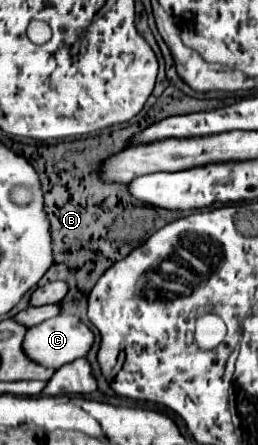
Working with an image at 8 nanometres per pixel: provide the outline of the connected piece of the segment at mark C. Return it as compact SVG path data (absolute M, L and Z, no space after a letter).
M57 315L53 319L39 323L37 327L29 327L23 339L25 355L29 355L31 361L49 369L57 369L77 357L85 357L91 345L93 345L93 333L89 331L89 327L81 319L69 315Z

